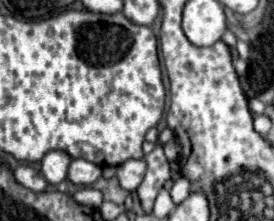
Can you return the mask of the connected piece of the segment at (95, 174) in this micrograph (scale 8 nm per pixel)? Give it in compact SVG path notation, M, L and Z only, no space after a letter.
M84 158L72 160L72 164L68 168L68 180L74 182L74 184L78 184L78 186L90 186L100 176L102 176L102 166L94 164L94 162L88 162Z

